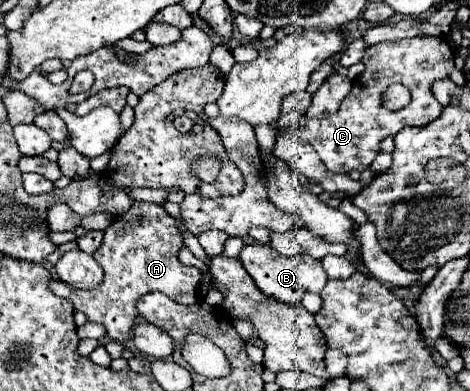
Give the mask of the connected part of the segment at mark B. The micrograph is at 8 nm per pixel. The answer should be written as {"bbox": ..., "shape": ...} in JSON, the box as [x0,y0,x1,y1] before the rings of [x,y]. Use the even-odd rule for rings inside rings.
{"bbox":[240,244,328,306],"shape":[[[246,244],[240,252],[240,262],[244,264],[246,272],[254,278],[256,286],[280,302],[288,302],[294,306],[302,304],[302,298],[306,292],[320,292],[322,286],[328,282],[328,276],[320,264],[320,260],[312,256],[280,256],[276,250],[272,250],[268,244]]]}

